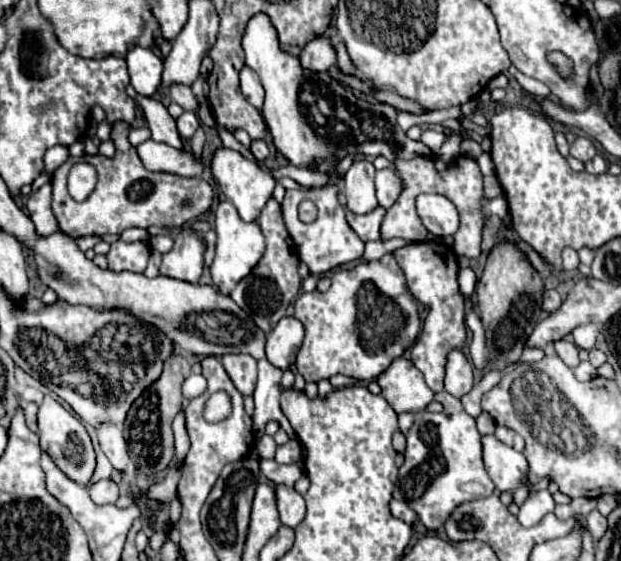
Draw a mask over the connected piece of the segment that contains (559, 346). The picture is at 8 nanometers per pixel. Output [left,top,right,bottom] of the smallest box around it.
[554,340,580,368]

